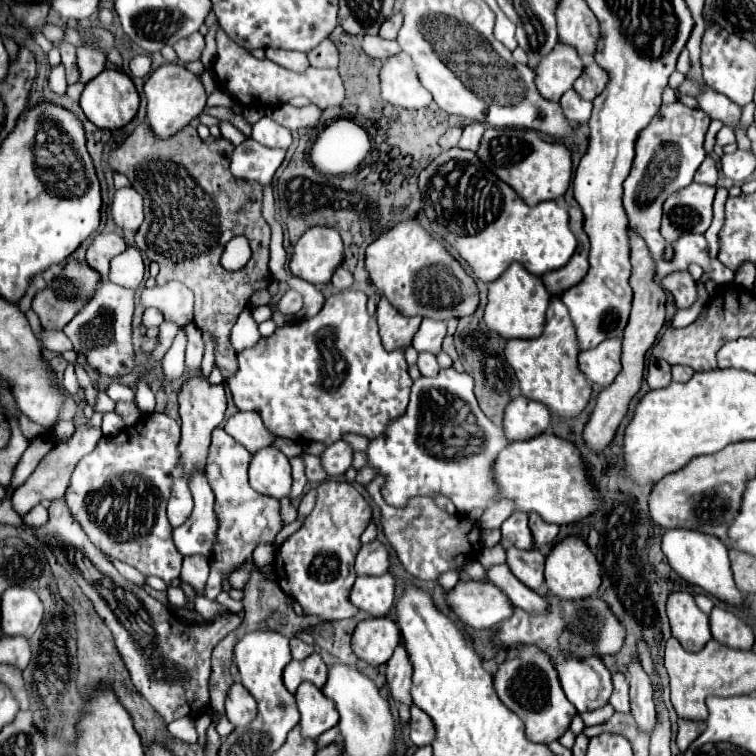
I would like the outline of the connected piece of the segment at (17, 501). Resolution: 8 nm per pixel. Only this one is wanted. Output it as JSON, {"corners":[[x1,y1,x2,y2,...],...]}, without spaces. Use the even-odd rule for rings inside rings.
{"corners":[[85,425,83,429,75,431,75,435,73,435,67,443,61,443,61,445,53,447,53,449,43,457,43,461,37,465,37,469,31,473,31,477,29,477,21,487,15,489,15,493,13,493,13,509,15,509,19,515,25,515,25,513,29,513,37,503,41,503,41,501,45,501,45,499,51,501,51,499,63,497,65,491,67,491,67,487,69,487,71,473,73,473,77,461,79,461,81,457,85,457,89,451,95,449,95,445,97,445,97,441,101,439,101,435,103,435,101,431,91,429,89,425]]}

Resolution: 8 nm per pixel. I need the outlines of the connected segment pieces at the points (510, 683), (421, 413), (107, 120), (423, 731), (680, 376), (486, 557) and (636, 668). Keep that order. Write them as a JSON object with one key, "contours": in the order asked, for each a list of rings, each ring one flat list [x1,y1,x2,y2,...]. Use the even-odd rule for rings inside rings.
{"contours":[[[521,645,507,651,505,661,499,663,495,673,495,691,501,703,523,721,525,735,533,743,549,743,559,739,569,729,569,723,577,713,561,689,551,657,547,657,547,653,535,645]],[[449,367,441,369,437,377,419,377,413,383,411,401,405,415,393,421,393,425,389,425,381,437,369,441,365,455,367,467,377,469,377,473,385,477,381,495,391,507,405,507,409,499,419,495,443,493,453,501,457,511,463,513,475,507,485,509,489,505,493,497,493,477,489,473,489,465,505,445,509,445,509,441,501,433,501,427,489,421,477,405,473,377,469,373,457,373,453,367]],[[105,69,93,81,89,81,81,93,81,109,85,117,101,129,121,129,125,127,139,109,139,93,129,75,115,69]],[[411,705,411,723,409,723,409,729,411,729,411,741,417,747,429,745,433,741,433,721,429,721,427,713,417,709,415,705]],[[673,365,673,381,677,381,677,383,685,383,685,381,689,381,691,377,693,377,693,369,689,369,689,367,685,367,685,365]],[[497,545,497,547,493,547,493,549,485,549,483,555,479,557,479,563,481,563,485,569,489,569,489,567,493,567,493,565,505,563,505,549,503,549,501,545]],[[631,661,629,673,629,697,631,697,631,715,637,723,639,731,647,731,649,735,653,733,655,727,655,705,653,705,653,689,651,689,651,681,645,675,643,667,639,661]]]}

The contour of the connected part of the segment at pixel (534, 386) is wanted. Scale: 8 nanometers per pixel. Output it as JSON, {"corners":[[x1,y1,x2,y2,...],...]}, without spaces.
{"corners":[[559,297,551,299,545,329,539,337,509,339,505,347,505,357,509,365,515,369,521,395,543,403,551,411,551,415,555,415,561,421,577,417,591,397,589,381,585,381,581,373,577,373,577,355,579,355,577,335,573,333,573,323,569,321,569,313,565,305,561,305]]}

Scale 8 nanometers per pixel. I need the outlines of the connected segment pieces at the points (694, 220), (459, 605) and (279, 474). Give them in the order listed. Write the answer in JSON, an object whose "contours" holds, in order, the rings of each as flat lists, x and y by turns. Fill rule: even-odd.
{"contours":[[[691,183,667,197,661,225,661,233,667,237,667,243,673,243,685,233,705,233,713,219,713,197,715,187,701,183]],[[459,581,449,593,447,593,447,601,451,605,451,609,455,611,455,615,475,627,475,629,497,629,499,623,503,623,505,619,509,619,513,615,513,603,511,599,493,583,489,581,469,581,469,583,463,583]],[[275,447,259,449,249,465,249,483,257,493,283,499,291,489,289,459]]]}

